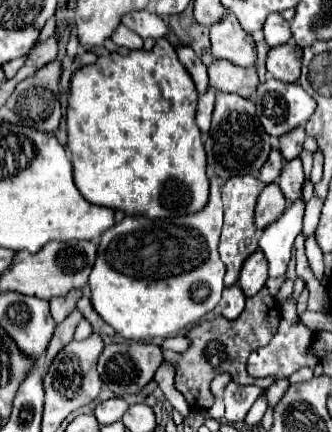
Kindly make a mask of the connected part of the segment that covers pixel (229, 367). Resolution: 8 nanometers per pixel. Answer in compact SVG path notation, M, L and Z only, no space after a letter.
M263 287L255 297L247 299L245 311L235 321L215 317L209 321L201 321L197 327L193 327L187 335L191 339L191 345L185 353L163 351L167 361L177 363L175 387L179 393L183 393L189 407L201 409L201 411L211 409L213 395L209 391L209 383L219 373L229 373L241 385L259 385L259 387L267 389L271 385L269 381L249 379L249 373L245 371L245 363L253 349L267 345L273 339L273 335L277 333L277 325L279 325L279 303L269 295L267 287Z

